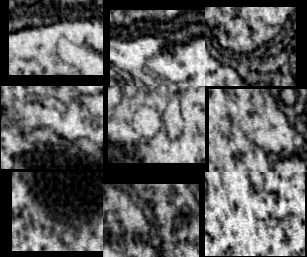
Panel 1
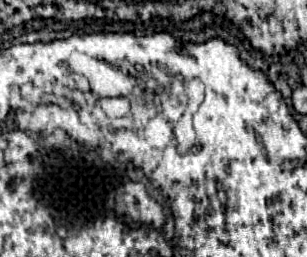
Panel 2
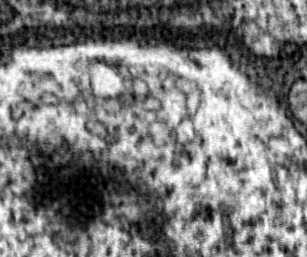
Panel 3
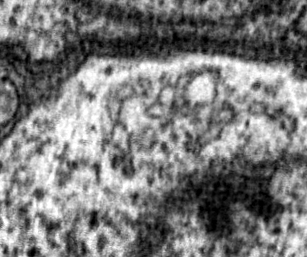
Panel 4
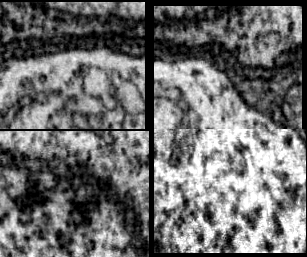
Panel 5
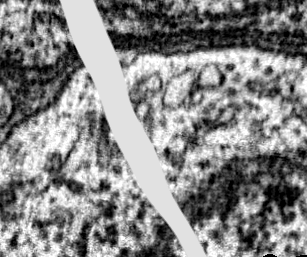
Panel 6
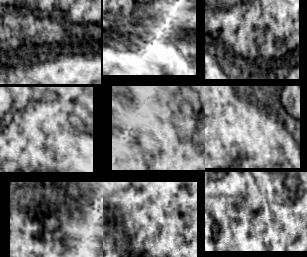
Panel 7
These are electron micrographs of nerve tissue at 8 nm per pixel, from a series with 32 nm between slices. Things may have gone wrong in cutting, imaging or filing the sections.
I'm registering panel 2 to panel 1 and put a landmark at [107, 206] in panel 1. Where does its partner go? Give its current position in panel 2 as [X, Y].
[128, 195]

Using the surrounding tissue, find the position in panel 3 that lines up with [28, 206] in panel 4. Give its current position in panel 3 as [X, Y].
[274, 204]

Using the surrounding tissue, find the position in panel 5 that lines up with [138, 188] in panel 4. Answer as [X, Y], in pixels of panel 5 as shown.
[164, 177]

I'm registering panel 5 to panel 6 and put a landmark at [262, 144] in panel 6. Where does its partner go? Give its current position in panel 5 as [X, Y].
[49, 150]

